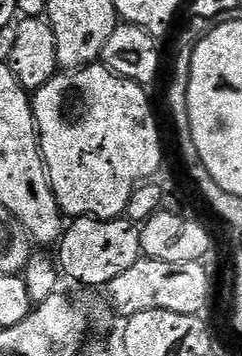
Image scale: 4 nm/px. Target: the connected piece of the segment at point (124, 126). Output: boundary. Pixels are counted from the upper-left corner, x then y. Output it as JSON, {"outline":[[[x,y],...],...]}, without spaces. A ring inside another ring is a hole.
{"outline":[[[100,62],[92,63],[90,67],[81,67],[78,71],[62,70],[53,75],[51,81],[32,92],[33,121],[37,125],[37,137],[41,144],[41,159],[45,163],[45,172],[53,190],[53,196],[61,209],[62,216],[73,219],[115,219],[126,214],[128,201],[132,193],[142,181],[152,180],[153,174],[161,167],[161,135],[157,132],[157,119],[153,116],[153,107],[149,104],[149,95],[142,84],[119,77],[111,73]]]}

